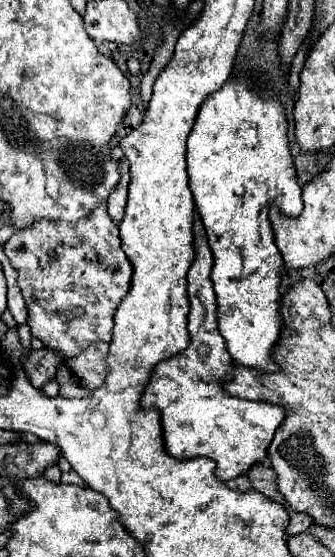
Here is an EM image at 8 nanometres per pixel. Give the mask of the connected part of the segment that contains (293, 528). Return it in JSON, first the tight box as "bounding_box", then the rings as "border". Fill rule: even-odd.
{"bounding_box":[287,508,313,536],"border":[[[289,508],[289,516],[291,516],[291,522],[287,526],[287,536],[293,536],[293,534],[299,534],[303,530],[307,530],[311,524],[313,524],[313,518],[309,514],[303,514],[303,512],[295,512]]]}

